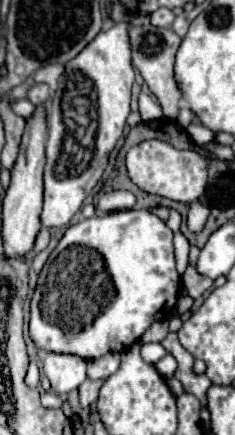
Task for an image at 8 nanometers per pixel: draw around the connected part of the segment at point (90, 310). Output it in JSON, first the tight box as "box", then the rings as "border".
{"box":[29,210,181,360],"border":[[[117,210],[69,226],[43,266],[39,302],[31,304],[29,334],[37,348],[75,354],[85,360],[107,352],[125,352],[157,320],[167,320],[179,298],[181,278],[175,268],[173,232],[149,210]]]}

